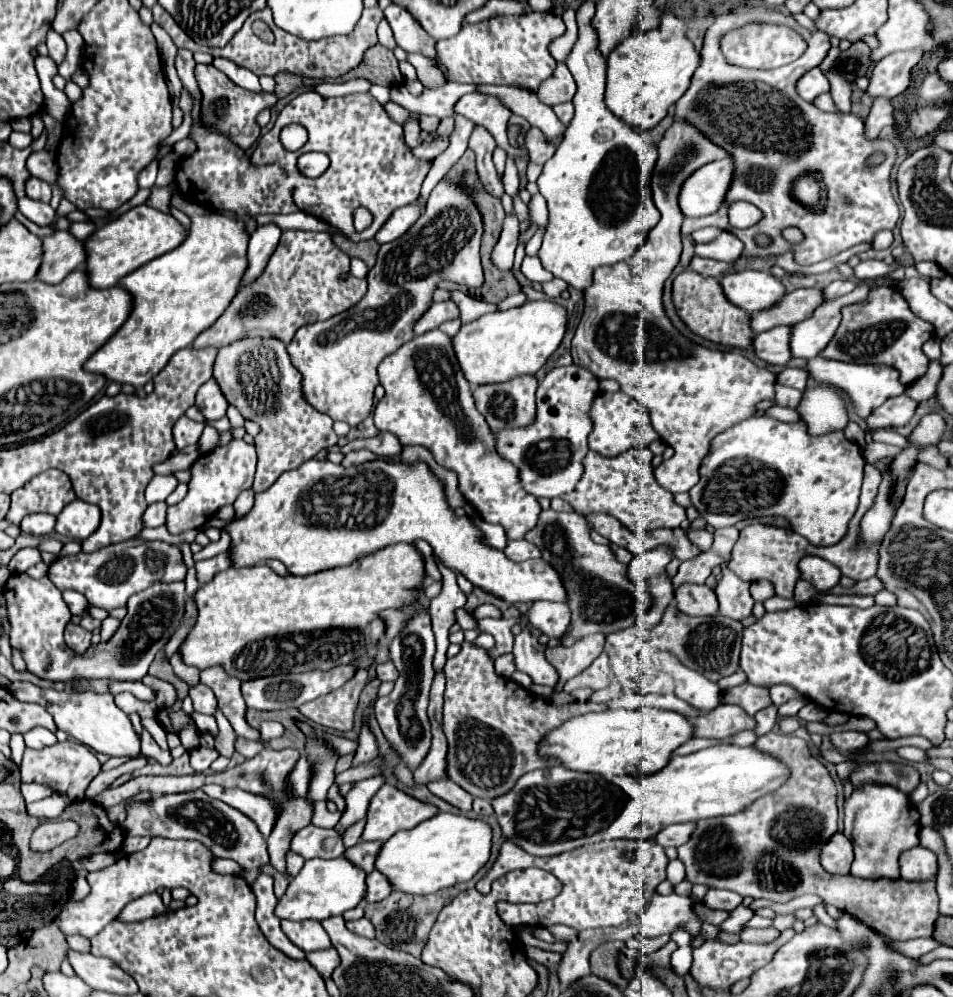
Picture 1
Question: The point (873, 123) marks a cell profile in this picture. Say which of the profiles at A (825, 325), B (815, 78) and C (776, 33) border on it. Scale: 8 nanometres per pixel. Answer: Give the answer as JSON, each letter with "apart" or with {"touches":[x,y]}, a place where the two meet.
{"A":"apart","B":"apart","C":"apart"}

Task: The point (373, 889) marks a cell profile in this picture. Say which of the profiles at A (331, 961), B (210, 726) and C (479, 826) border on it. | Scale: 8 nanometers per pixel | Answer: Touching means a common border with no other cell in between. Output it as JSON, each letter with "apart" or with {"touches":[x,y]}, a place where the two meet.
{"A":"apart","B":"apart","C":{"touches":[385,877]}}

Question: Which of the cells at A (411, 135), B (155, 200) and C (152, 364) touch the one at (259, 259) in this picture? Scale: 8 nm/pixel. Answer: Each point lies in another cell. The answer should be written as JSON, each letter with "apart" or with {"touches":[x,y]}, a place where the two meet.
{"A":"apart","B":"apart","C":{"touches":[246,262]}}

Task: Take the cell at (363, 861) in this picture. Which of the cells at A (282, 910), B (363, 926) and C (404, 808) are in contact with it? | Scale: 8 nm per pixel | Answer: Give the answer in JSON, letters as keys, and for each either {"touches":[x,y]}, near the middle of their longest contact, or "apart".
{"A":{"touches":[353,864]},"B":"apart","C":{"touches":[372,840]}}

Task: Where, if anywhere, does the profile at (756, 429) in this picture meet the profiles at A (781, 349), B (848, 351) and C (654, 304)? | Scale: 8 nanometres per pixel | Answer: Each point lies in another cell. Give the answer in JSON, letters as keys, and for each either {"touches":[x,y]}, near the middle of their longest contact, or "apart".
{"A":"apart","B":"apart","C":{"touches":[709,446]}}

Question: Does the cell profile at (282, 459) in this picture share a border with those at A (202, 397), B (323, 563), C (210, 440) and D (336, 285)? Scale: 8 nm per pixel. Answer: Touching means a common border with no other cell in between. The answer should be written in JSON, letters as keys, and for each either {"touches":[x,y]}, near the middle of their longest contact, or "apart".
{"A":{"touches":[221,389]},"B":{"touches":[285,472]},"C":"apart","D":{"touches":[257,335]}}

